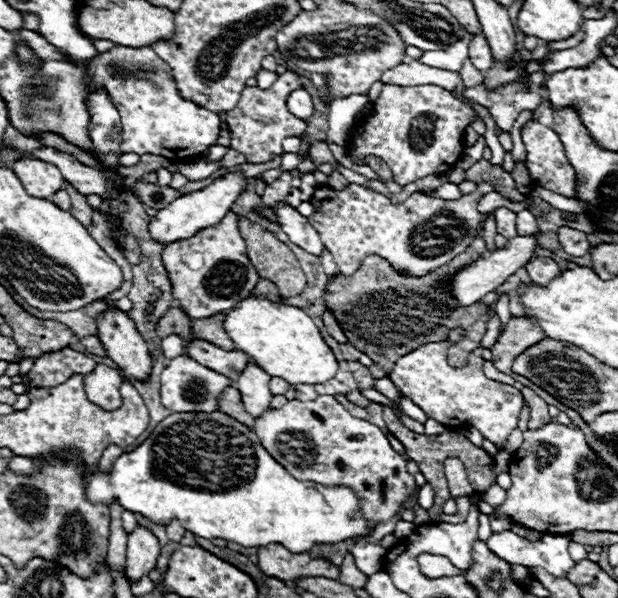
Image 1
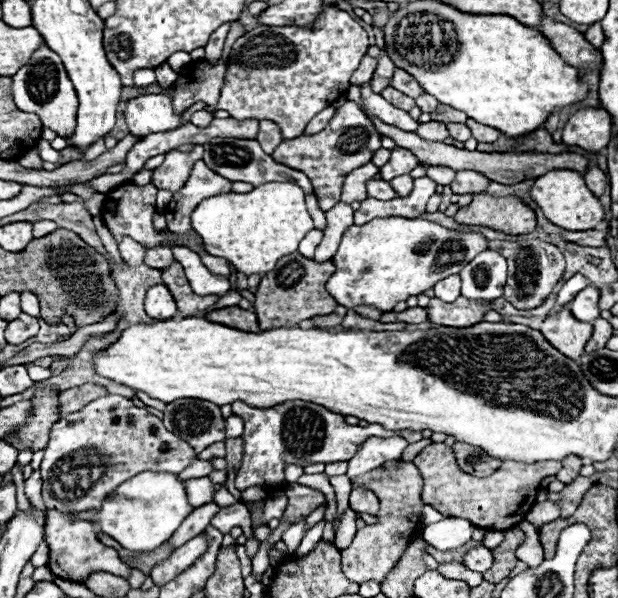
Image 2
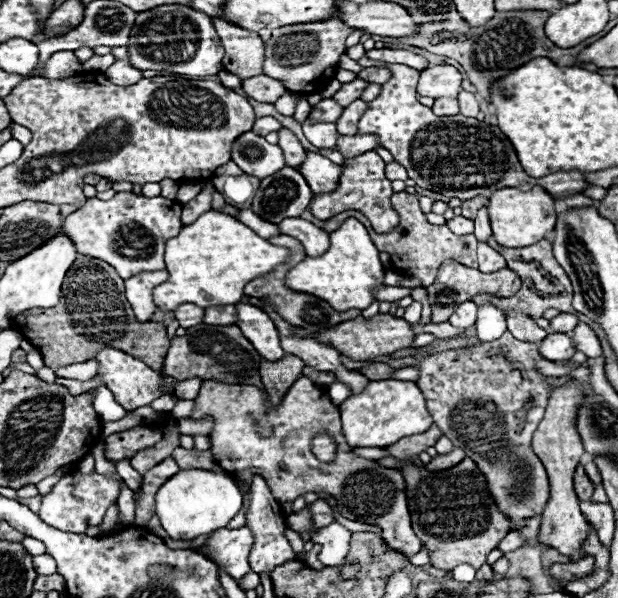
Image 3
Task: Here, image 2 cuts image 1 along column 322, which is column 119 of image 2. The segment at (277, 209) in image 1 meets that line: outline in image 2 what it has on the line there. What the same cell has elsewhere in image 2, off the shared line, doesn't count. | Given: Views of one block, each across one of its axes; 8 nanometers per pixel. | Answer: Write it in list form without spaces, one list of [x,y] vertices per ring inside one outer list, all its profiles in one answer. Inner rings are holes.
[[[124,238],[124,240],[118,244],[118,250],[120,250],[120,254],[122,254],[122,260],[124,260],[128,266],[140,266],[140,264],[144,264],[146,248],[144,248],[142,244],[136,244],[134,240]]]

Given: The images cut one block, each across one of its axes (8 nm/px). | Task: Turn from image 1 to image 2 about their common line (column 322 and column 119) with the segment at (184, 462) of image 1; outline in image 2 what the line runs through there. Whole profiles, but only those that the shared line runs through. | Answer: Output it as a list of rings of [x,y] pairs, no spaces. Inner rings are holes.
[[[142,472],[120,484],[102,504],[100,512],[84,512],[78,518],[96,522],[104,534],[112,536],[128,550],[154,550],[176,532],[176,528],[192,510],[194,508],[188,502],[184,482],[178,480],[176,474]]]

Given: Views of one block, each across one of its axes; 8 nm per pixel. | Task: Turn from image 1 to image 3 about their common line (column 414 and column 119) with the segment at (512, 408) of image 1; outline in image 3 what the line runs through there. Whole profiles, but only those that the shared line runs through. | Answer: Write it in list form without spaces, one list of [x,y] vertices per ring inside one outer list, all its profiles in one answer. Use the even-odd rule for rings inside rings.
[[[104,348],[96,354],[96,362],[98,362],[98,374],[100,380],[106,384],[106,388],[114,394],[116,402],[122,404],[126,410],[136,410],[142,406],[148,406],[150,402],[154,402],[162,392],[160,392],[160,376],[146,366],[142,360],[116,350],[116,348]]]

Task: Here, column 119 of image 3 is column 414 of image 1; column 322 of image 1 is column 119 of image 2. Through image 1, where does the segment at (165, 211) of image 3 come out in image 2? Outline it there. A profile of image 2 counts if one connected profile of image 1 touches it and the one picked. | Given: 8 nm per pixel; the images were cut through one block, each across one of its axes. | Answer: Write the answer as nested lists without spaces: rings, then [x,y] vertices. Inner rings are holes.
[[[130,182],[128,184],[122,184],[118,188],[114,188],[112,192],[106,194],[106,200],[104,200],[104,206],[102,206],[102,220],[104,224],[108,226],[108,230],[112,232],[114,240],[120,242],[122,238],[130,236],[132,240],[140,242],[142,246],[146,248],[156,248],[156,246],[186,246],[190,248],[192,252],[200,254],[201,261],[206,264],[206,268],[214,274],[220,274],[220,276],[230,276],[232,270],[228,266],[228,262],[224,258],[214,258],[210,256],[204,248],[202,248],[202,238],[198,234],[176,234],[167,229],[158,231],[154,230],[152,226],[152,216],[154,216],[154,210],[156,210],[156,192],[158,188],[152,186],[152,184],[146,184],[146,186],[132,186]]]

